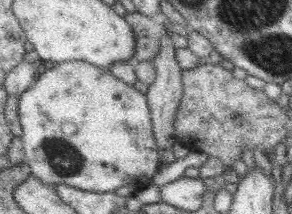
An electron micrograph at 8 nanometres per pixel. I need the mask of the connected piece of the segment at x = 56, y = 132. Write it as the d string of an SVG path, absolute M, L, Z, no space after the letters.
M82 61L57 63L53 68L49 68L40 74L34 84L19 95L17 112L19 113L19 121L23 128L23 135L21 136L25 152L23 162L29 165L33 177L39 178L39 180L50 186L69 185L73 186L73 188L78 187L81 190L98 193L115 193L115 190L124 187L136 191L151 185L153 176L155 176L163 166L158 151L159 145L157 145L157 141L155 141L154 137L150 106L148 105L146 94L137 90L134 85L127 84L115 78L115 76L111 74L109 67L98 68L93 64Z

